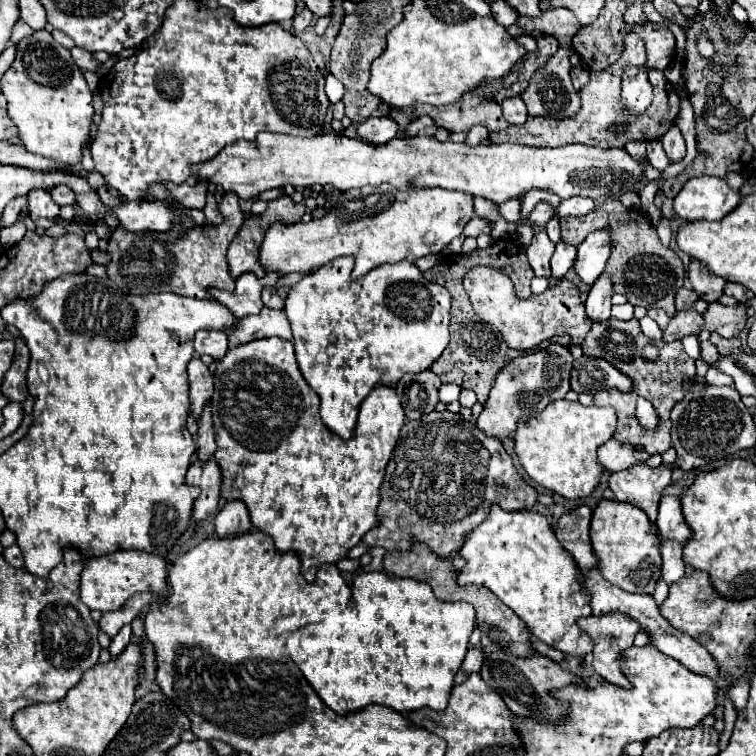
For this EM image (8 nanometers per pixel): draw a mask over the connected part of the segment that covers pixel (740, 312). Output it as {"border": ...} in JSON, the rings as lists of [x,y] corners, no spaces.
{"border":[[[710,304],[708,312],[704,314],[704,328],[708,332],[718,332],[724,338],[736,338],[742,328],[746,326],[746,304],[736,304],[736,306],[724,306],[724,304]]]}

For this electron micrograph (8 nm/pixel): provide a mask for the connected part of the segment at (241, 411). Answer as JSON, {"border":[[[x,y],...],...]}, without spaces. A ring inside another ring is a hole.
{"border":[[[262,338],[262,340],[250,342],[250,344],[246,342],[242,346],[230,348],[226,352],[226,356],[218,362],[216,372],[214,372],[214,396],[210,400],[210,406],[212,406],[212,422],[214,422],[214,434],[216,434],[216,446],[218,446],[214,456],[216,456],[218,464],[220,464],[220,470],[222,470],[222,496],[226,500],[242,500],[248,506],[248,512],[250,512],[254,528],[270,534],[274,538],[274,544],[276,544],[278,550],[282,550],[282,552],[286,552],[286,550],[298,552],[298,556],[302,560],[302,576],[306,578],[306,582],[314,582],[316,572],[318,572],[318,568],[322,564],[336,564],[338,560],[342,560],[348,554],[348,550],[352,550],[364,538],[366,532],[370,532],[374,526],[378,526],[376,510],[378,510],[378,504],[382,500],[380,498],[380,486],[382,486],[382,480],[384,480],[386,466],[388,466],[388,462],[392,458],[396,440],[400,436],[400,428],[406,422],[400,398],[398,398],[398,394],[396,394],[394,388],[376,386],[368,394],[368,398],[360,404],[360,416],[358,416],[356,436],[352,436],[350,440],[342,440],[336,434],[332,434],[324,426],[324,422],[320,420],[320,414],[318,414],[318,394],[308,386],[308,382],[300,374],[296,358],[294,358],[294,346],[292,346],[292,342],[290,340],[282,340],[282,338]]]}

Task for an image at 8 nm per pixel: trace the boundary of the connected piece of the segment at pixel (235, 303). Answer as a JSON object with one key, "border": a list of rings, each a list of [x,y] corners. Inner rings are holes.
{"border":[[[270,272],[264,278],[256,278],[254,274],[242,274],[235,281],[235,290],[230,292],[222,292],[222,290],[210,290],[212,296],[222,302],[224,306],[228,306],[228,310],[240,318],[250,316],[250,314],[258,314],[262,310],[262,300],[260,300],[260,290],[262,286],[274,285],[280,277]]]}

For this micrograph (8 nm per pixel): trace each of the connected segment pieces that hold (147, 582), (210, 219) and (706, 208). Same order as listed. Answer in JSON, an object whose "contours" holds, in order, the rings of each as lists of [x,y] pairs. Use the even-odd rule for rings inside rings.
{"contours":[[[[116,550],[114,554],[104,554],[84,564],[80,596],[90,610],[118,610],[136,592],[154,592],[162,600],[168,598],[170,588],[166,584],[166,562],[162,558],[142,550]]],[[[210,192],[208,194],[208,202],[204,206],[204,214],[206,214],[206,224],[220,224],[222,222],[222,216],[220,216],[220,210],[218,210],[218,204],[216,204],[216,198],[214,194]]],[[[714,176],[690,178],[674,198],[674,210],[680,218],[722,220],[740,204],[742,194],[728,186],[726,180]]]]}

